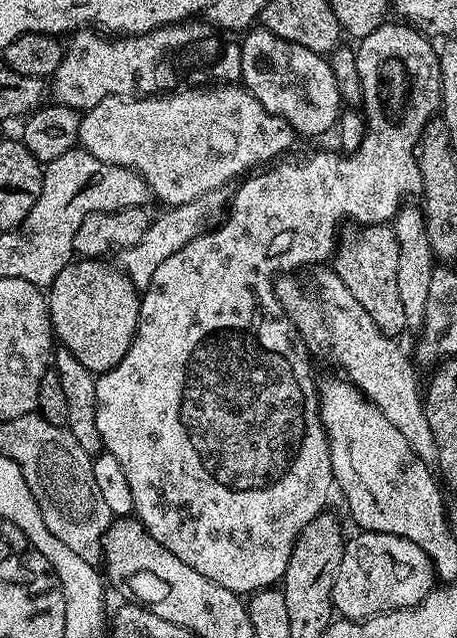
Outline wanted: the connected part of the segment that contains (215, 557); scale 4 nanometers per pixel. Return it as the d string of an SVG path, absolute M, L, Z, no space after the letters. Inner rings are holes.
M385 23L378 27L378 31L370 31L370 35L359 38L357 45L360 46L355 46L354 49L358 79L362 83L360 96L362 112L368 128L362 139L362 147L347 155L333 151L333 153L316 153L305 161L281 160L260 171L265 173L257 172L255 175L245 176L235 186L236 194L227 202L226 212L219 222L221 225L217 229L209 228L198 234L193 241L186 243L186 247L174 251L170 259L162 259L162 263L158 263L154 279L150 279L148 286L142 290L141 297L144 298L138 301L136 333L132 337L128 353L113 369L99 374L96 378L98 435L102 435L105 450L114 455L118 463L122 463L126 483L130 483L134 517L144 524L141 525L143 532L149 533L158 544L166 547L166 551L178 555L178 559L182 559L186 567L194 567L198 575L206 575L206 579L226 587L237 595L251 595L260 589L267 589L283 582L286 563L290 563L290 551L294 551L294 543L302 527L306 527L306 523L310 523L310 519L314 519L319 513L325 512L327 505L324 504L328 501L328 492L333 492L334 489L334 449L329 442L324 421L320 418L322 401L319 396L316 398L316 381L312 378L312 361L308 358L309 346L296 330L292 320L280 308L280 303L274 299L273 294L271 292L260 294L260 281L266 280L267 277L275 278L277 275L291 274L288 273L291 269L307 270L309 267L327 262L324 260L327 257L329 260L338 248L336 228L339 227L340 221L357 221L357 226L360 227L391 222L408 199L404 197L410 196L411 193L419 194L422 187L416 151L425 127L437 116L440 109L438 53L433 42L419 29L413 29L407 23L395 24Z

